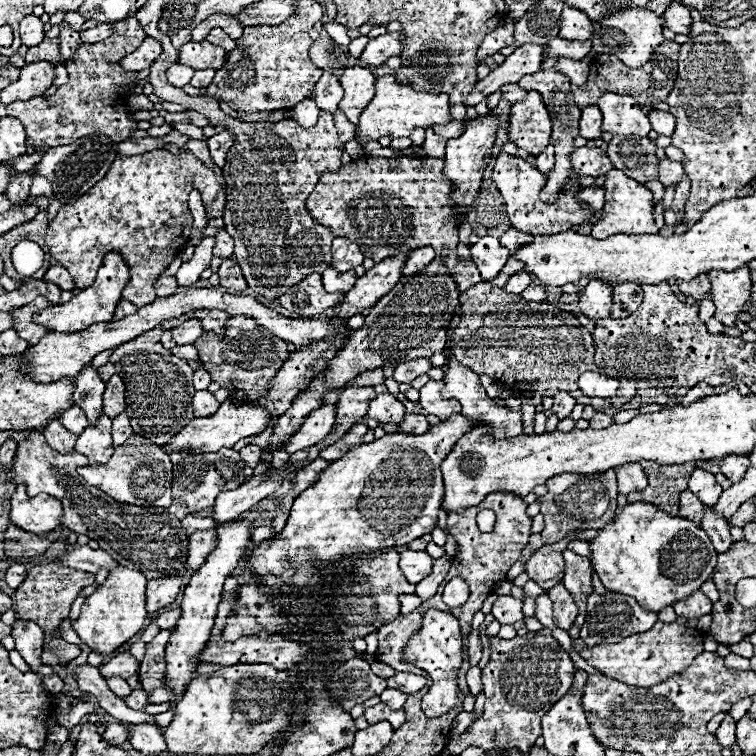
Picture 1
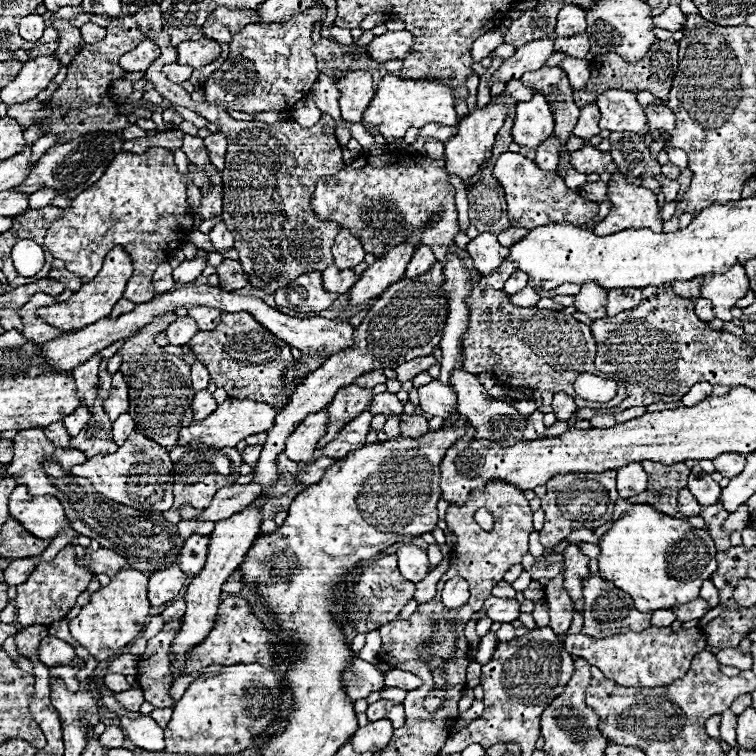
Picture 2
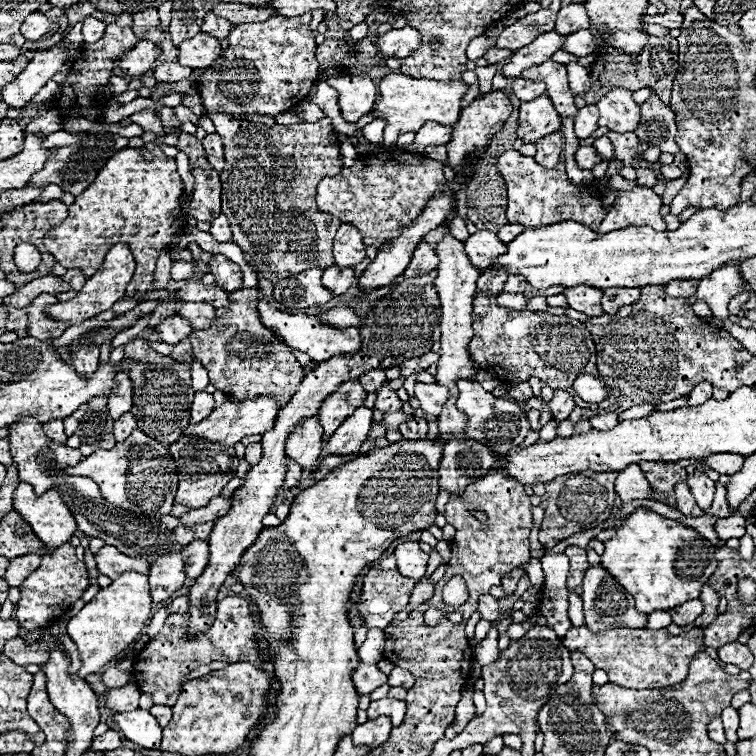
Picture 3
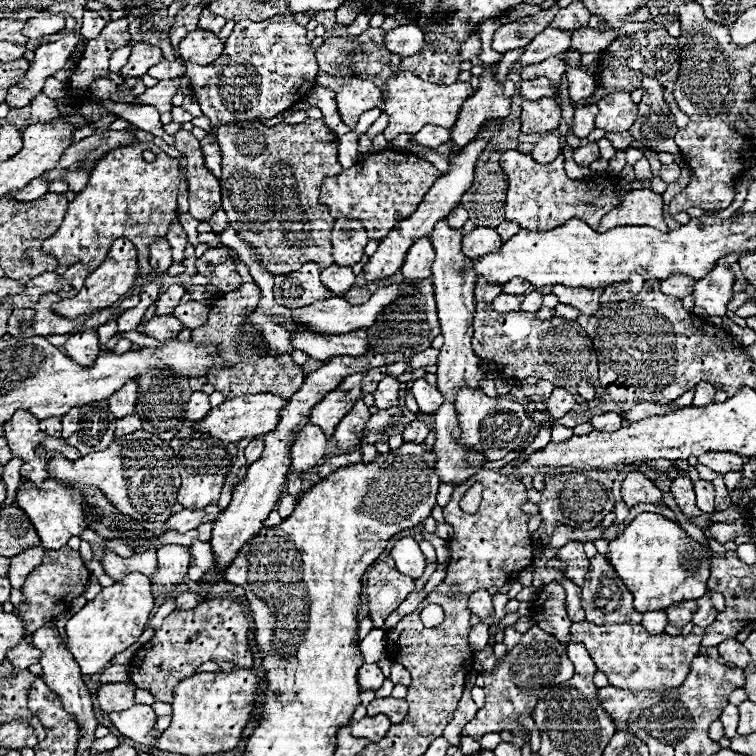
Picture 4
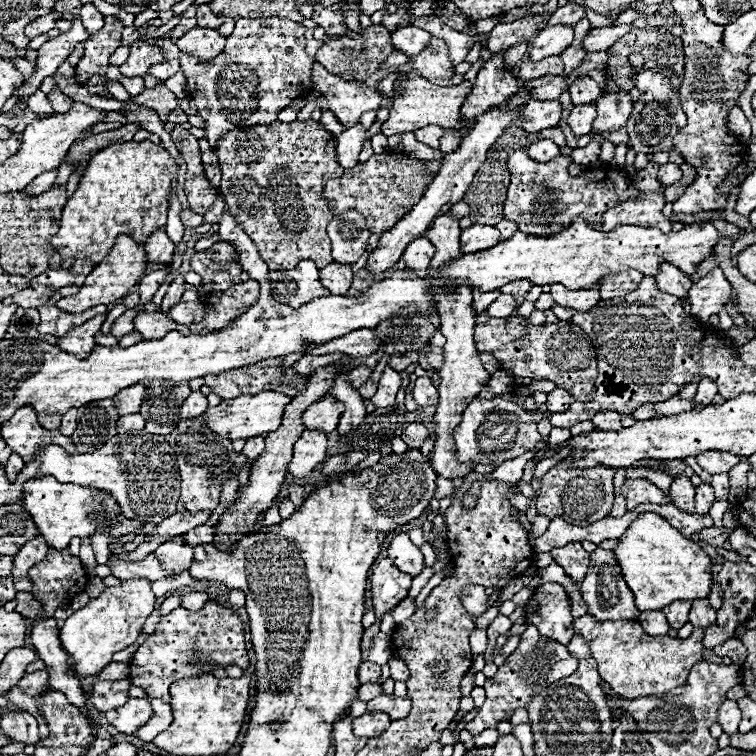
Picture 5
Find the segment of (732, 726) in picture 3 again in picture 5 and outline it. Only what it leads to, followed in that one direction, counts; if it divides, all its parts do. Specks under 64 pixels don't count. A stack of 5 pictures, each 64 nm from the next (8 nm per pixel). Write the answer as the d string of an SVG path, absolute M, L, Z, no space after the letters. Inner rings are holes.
M726 700L718 710L718 722L722 724L726 734L736 734L738 732L738 722L740 722L738 704L732 702L732 700Z

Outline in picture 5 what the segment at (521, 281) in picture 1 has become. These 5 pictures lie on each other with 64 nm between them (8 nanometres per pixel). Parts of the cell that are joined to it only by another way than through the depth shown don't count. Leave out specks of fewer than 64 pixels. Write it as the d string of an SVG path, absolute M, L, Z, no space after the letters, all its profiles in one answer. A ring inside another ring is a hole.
M510 282L508 286L502 286L500 292L502 294L512 294L512 296L524 296L530 290L530 282Z

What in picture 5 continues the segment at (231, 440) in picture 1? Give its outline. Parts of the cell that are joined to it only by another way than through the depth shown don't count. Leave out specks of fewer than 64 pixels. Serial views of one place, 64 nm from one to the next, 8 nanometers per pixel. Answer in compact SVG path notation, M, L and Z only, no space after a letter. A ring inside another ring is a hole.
M264 390L258 392L254 396L242 394L238 398L230 398L230 400L222 400L218 406L208 408L204 414L204 422L210 426L212 432L220 434L222 438L228 440L238 440L238 438L254 438L254 436L264 436L272 430L276 430L282 422L282 414L284 414L284 406L290 402L292 398L274 390Z

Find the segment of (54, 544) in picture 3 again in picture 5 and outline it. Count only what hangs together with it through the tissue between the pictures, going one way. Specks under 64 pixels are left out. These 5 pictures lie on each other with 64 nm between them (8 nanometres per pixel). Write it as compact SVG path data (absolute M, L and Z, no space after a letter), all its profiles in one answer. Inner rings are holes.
M44 476L44 478L38 478L38 480L32 478L32 482L26 482L24 484L24 502L22 504L28 510L28 514L32 516L32 520L36 522L40 534L44 534L48 546L52 546L56 550L68 548L68 542L74 536L88 538L92 532L110 532L110 528L118 522L118 516L120 516L120 508L108 492L98 490L98 488L76 486L76 484L60 484L60 482L56 482L56 478L50 478L50 476Z

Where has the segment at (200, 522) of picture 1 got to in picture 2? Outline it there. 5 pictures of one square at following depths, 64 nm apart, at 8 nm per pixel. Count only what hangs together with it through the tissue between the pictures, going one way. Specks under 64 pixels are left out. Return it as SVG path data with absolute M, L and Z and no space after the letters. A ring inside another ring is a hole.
M180 520L178 530L180 530L180 538L186 540L192 534L212 534L214 522L210 522L210 520Z

